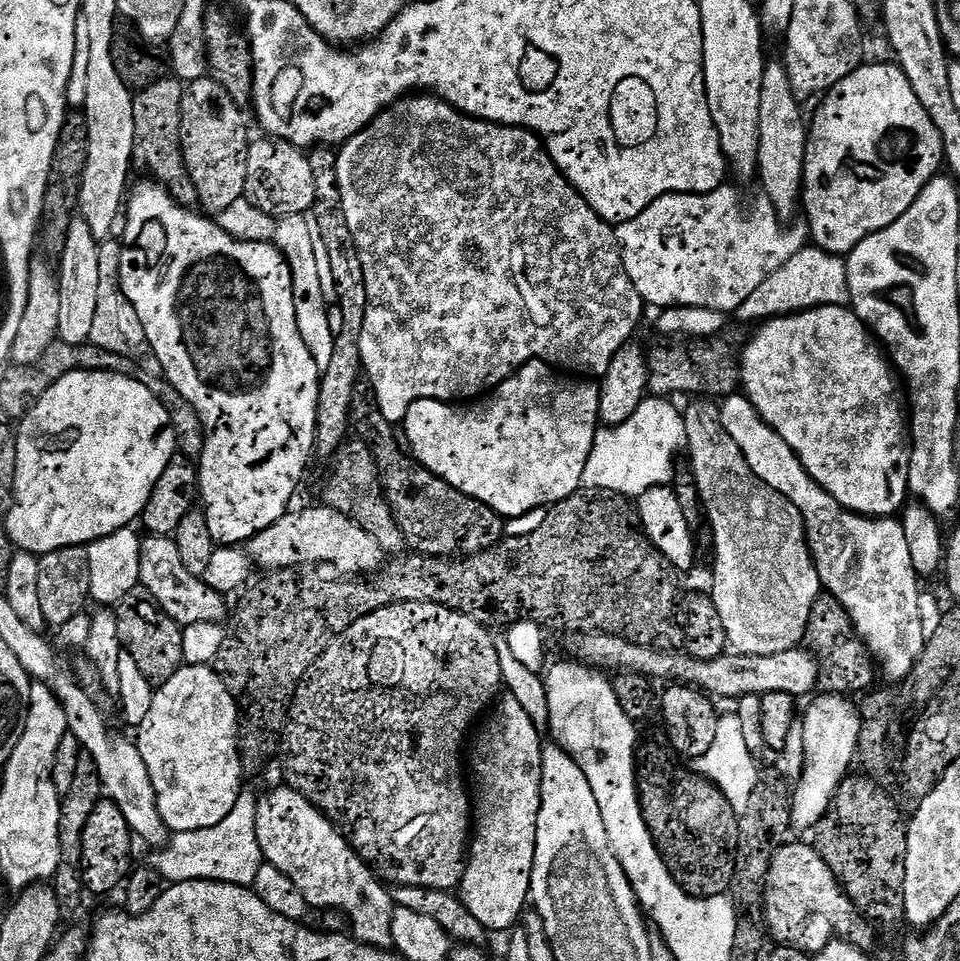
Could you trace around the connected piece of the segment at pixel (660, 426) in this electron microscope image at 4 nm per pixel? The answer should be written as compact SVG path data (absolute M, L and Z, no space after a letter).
M645 397L644 401L626 420L613 429L597 433L590 458L587 459L586 476L593 476L597 485L602 484L606 491L639 499L647 491L669 483L674 466L674 456L680 443L680 423L683 421L681 409L677 409L665 397Z

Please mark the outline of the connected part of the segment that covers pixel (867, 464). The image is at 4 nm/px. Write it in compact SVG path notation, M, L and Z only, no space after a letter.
M809 311L808 315L804 316L804 320L784 320L784 324L772 324L772 328L765 328L763 324L760 324L759 327L755 329L756 337L752 336L751 339L744 344L742 355L739 357L740 384L742 385L743 395L747 396L748 401L751 402L753 408L755 408L756 412L760 415L760 419L763 420L769 428L775 430L777 436L780 437L781 445L783 445L783 447L787 449L793 457L795 457L798 461L799 467L803 468L804 471L808 473L809 481L813 484L817 484L819 488L824 489L824 491L827 492L828 495L831 496L841 508L855 514L860 518L880 518L876 516L892 516L896 511L899 513L901 509L905 507L906 503L904 503L904 499L909 499L910 496L908 491L908 475L910 474L910 429L906 423L906 408L902 403L901 393L898 391L897 377L894 375L894 369L891 363L889 363L886 359L885 353L881 351L878 347L877 341L870 335L869 329L865 327L857 316L855 316L852 320L848 320L848 316L840 316L840 312L821 312L824 313L824 316L821 314L815 315L812 311Z

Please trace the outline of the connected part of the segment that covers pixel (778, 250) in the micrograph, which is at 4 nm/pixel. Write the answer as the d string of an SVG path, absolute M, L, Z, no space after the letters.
M721 190L711 196L663 196L644 213L619 229L620 252L618 259L624 274L632 284L632 290L645 305L653 304L656 310L669 308L707 308L720 303L720 272L724 272L723 311L735 314L754 290L761 286L772 272L784 267L786 262L805 251L810 233L805 221L793 219L785 227L774 206L763 198L757 198L748 208L748 220L740 217L740 200L732 192Z

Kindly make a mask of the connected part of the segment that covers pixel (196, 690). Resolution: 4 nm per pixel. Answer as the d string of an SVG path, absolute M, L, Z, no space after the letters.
M182 666L165 684L155 689L156 696L147 705L144 720L137 727L136 745L146 764L151 782L156 792L156 807L169 833L207 832L219 828L224 819L232 816L234 804L242 790L242 783L237 779L243 772L236 768L233 761L232 727L235 724L235 711L232 700L225 695L224 689L207 683L210 670L207 666L188 668Z

